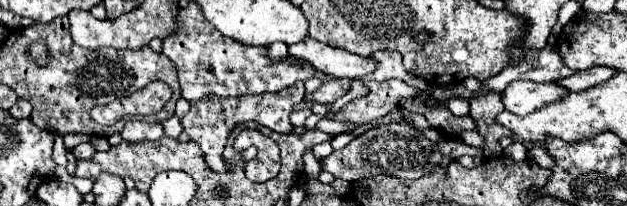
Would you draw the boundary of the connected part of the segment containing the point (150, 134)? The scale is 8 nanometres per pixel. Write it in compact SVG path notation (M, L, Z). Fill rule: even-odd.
M129 120L125 122L125 128L121 136L129 142L139 142L139 140L157 140L163 134L163 124L161 122L141 122L141 120Z

